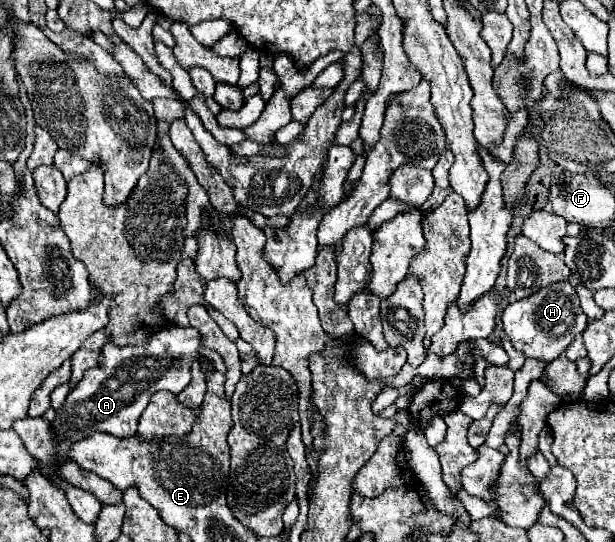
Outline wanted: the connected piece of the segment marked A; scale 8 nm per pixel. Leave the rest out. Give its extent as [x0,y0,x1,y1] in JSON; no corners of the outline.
[51,324,201,456]

